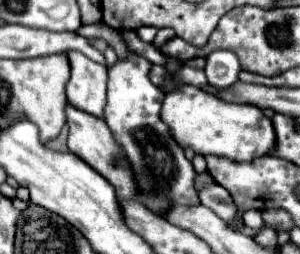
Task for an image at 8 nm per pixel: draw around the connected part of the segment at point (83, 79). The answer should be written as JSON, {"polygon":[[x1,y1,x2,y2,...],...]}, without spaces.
{"polygon":[[64,52,68,62,70,62,70,80,66,84,66,96,68,102,72,106,76,106,78,110,84,110,96,118,104,116,104,106,106,106,106,66,104,64,96,64,90,58,86,58,80,52]]}

